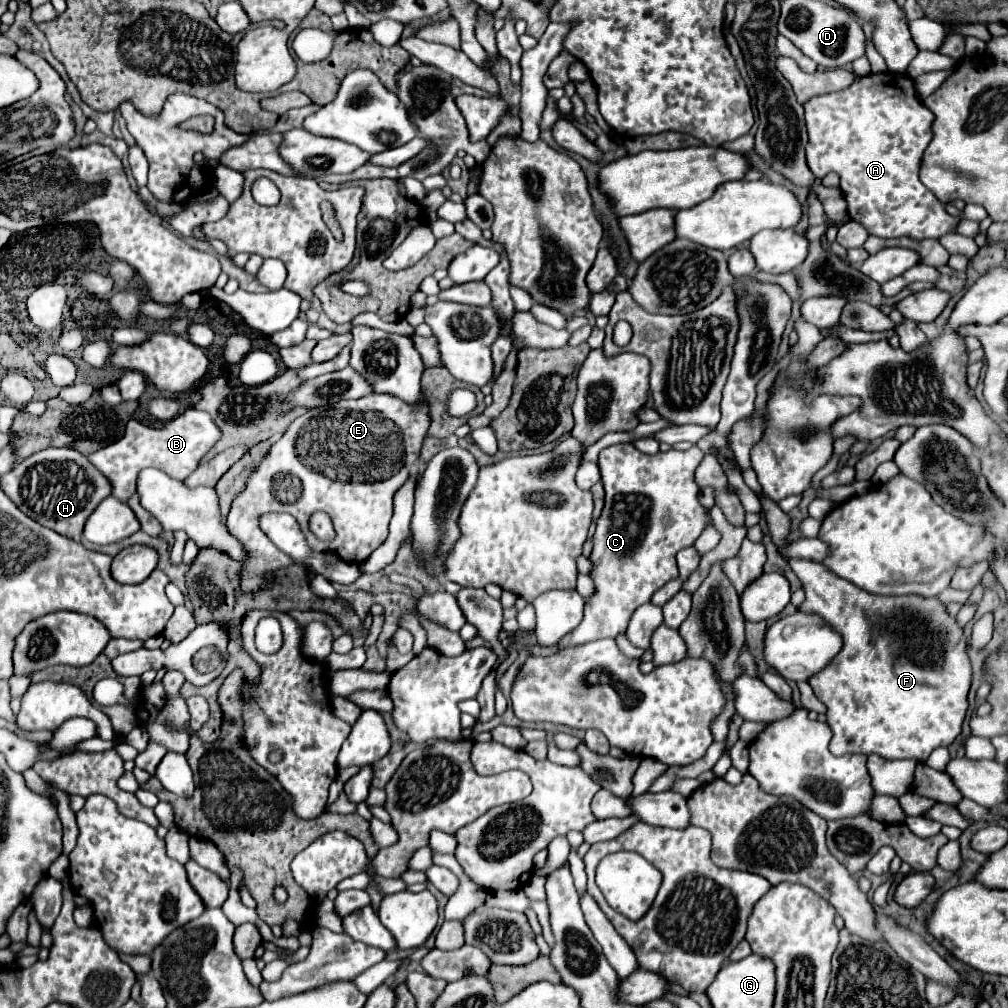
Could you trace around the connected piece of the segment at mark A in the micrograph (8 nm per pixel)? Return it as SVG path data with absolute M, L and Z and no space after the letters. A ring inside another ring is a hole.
M879 72L857 78L849 88L813 96L803 104L809 144L807 166L815 178L837 172L849 218L881 238L941 238L955 232L963 216L945 212L945 204L919 180L923 150L933 138L933 112L919 100L915 82L905 74Z

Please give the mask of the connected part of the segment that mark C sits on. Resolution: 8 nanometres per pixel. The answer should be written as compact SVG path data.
M613 444L601 450L599 472L605 488L605 506L597 520L597 530L593 536L593 552L589 556L593 564L591 580L595 592L585 602L585 616L581 624L559 640L557 644L559 650L565 650L567 646L587 644L589 640L617 638L619 634L625 634L631 614L641 604L651 602L651 596L661 586L665 586L669 580L675 580L679 576L677 560L675 560L677 552L687 546L693 546L693 542L699 538L699 534L709 522L705 508L699 504L699 486L695 484L695 476L693 476L701 458L703 452L699 452L697 446L685 452L677 452L677 450L657 452L655 456L639 452L633 444Z

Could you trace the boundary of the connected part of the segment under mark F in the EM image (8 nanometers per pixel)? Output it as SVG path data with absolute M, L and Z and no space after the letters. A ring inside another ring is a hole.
M789 560L789 564L805 590L805 600L799 610L821 616L843 638L841 652L807 680L815 696L827 706L827 724L833 730L831 752L835 756L879 754L883 758L915 758L925 762L935 748L949 746L961 734L965 720L971 664L963 628L947 614L945 606L937 598L895 596L895 610L889 612L883 604L885 600L881 600L883 596L869 594L833 576L833 572L825 572L819 562ZM885 608L891 614L889 620ZM881 616L885 616L885 624L895 624L881 628ZM905 624L921 626L923 636L911 636L913 626L903 630ZM887 632L909 632L909 650L899 652L893 638L887 642L887 636L891 636ZM913 656L925 658L917 660Z

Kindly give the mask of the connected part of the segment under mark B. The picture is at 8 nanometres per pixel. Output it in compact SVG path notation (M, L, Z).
M185 410L177 418L169 420L163 428L149 428L137 420L127 422L125 436L93 454L89 454L89 462L109 480L111 496L121 502L127 502L135 494L137 472L143 468L157 468L169 474L175 480L185 480L199 464L199 460L207 454L207 450L221 438L219 428L213 424L207 412Z

